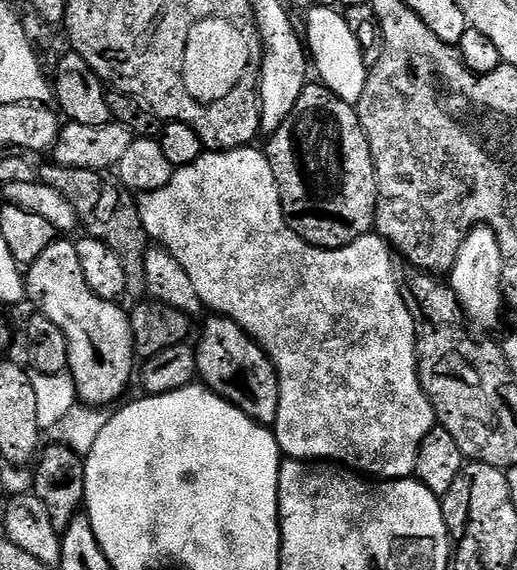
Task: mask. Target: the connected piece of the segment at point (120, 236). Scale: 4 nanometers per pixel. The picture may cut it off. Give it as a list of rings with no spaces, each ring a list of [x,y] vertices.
[[[55,161],[38,171],[39,182],[50,185],[50,189],[58,189],[70,205],[74,205],[76,217],[81,228],[85,227],[87,234],[93,239],[101,239],[122,261],[126,269],[126,289],[133,300],[140,301],[146,295],[146,269],[144,268],[144,254],[149,249],[150,240],[146,229],[142,225],[140,208],[133,192],[124,190],[115,178],[104,183],[105,176],[98,171],[90,169],[74,169],[61,167]]]

